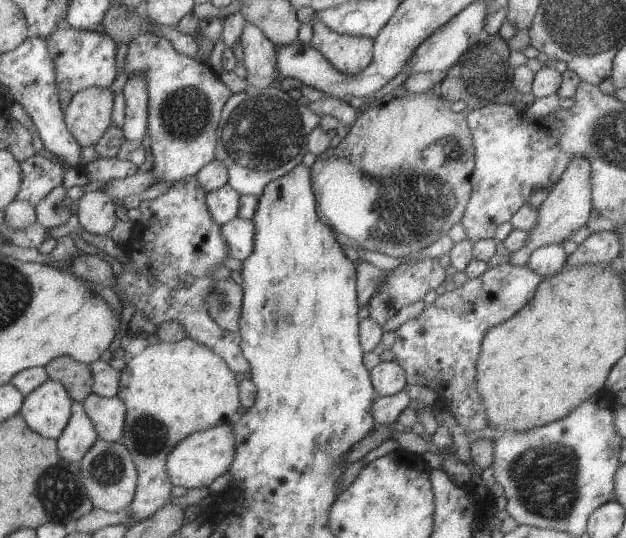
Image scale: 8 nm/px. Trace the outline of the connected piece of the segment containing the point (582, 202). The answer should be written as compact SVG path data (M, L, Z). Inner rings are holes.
M575 155L569 163L567 169L561 173L559 181L553 185L547 197L543 199L540 208L537 209L537 223L535 227L531 227L527 231L527 241L523 243L523 247L515 253L509 255L510 265L526 265L528 263L529 255L533 249L541 247L541 245L548 244L562 244L567 240L567 237L577 229L577 227L585 226L589 213L592 210L591 202L591 171L590 164L585 157Z

